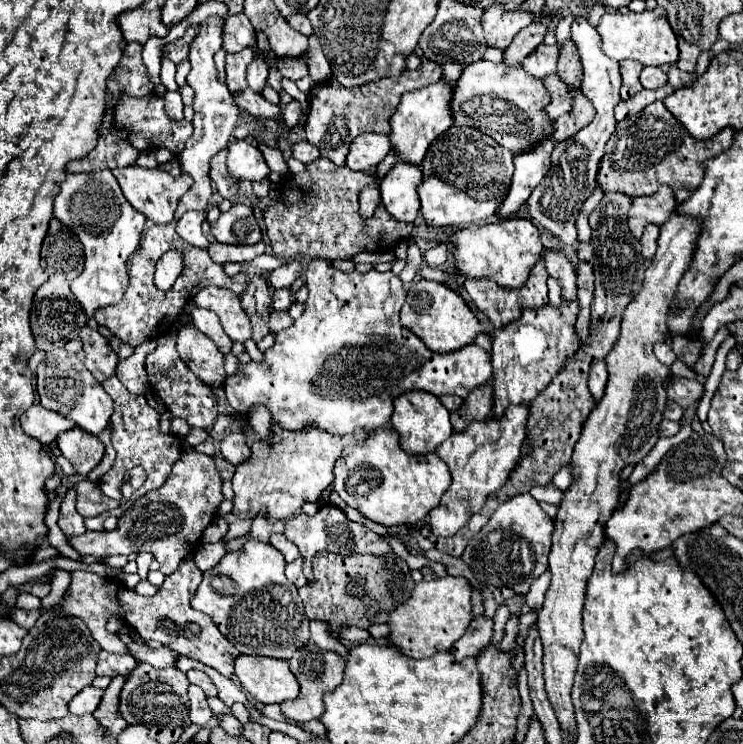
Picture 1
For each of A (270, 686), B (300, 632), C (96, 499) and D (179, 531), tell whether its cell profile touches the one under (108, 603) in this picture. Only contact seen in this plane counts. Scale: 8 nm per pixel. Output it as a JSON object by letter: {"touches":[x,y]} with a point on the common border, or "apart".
{"A":{"touches":[233,665]},"B":{"touches":[212,618]},"C":"apart","D":{"touches":[175,569]}}

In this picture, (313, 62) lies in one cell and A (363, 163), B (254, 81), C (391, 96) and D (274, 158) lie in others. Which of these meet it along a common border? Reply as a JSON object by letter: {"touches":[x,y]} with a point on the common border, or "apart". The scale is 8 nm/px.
{"A":"apart","B":"apart","C":{"touches":[324,80]},"D":"apart"}

